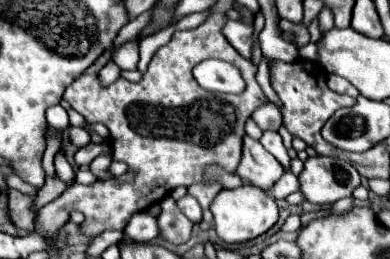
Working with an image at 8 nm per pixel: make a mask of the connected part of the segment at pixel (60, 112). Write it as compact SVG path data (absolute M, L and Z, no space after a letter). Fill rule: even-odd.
M54 105L54 107L48 107L46 111L46 119L48 119L48 125L54 127L54 129L62 129L66 131L70 127L70 121L68 121L68 113L62 105Z

